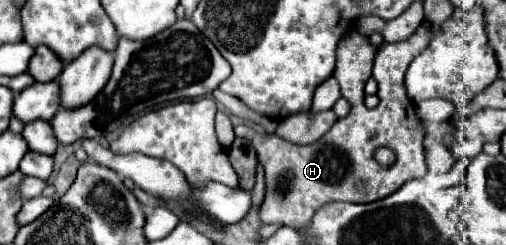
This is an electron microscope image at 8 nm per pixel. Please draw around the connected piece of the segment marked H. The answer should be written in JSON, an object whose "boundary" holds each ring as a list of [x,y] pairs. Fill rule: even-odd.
{"boundary":[[[423,23],[421,29],[417,29],[417,35],[413,35],[409,41],[403,41],[399,45],[387,45],[383,43],[379,49],[379,55],[375,57],[373,65],[373,45],[367,35],[359,33],[357,29],[351,29],[345,33],[345,37],[337,45],[337,67],[335,67],[335,79],[339,81],[345,99],[351,105],[351,111],[345,119],[339,119],[329,131],[327,137],[323,135],[321,141],[311,143],[311,145],[295,145],[285,139],[279,139],[277,135],[257,135],[251,133],[249,141],[253,143],[259,163],[265,169],[265,199],[259,207],[259,219],[263,225],[277,223],[293,229],[309,229],[309,221],[313,219],[313,213],[323,207],[325,203],[331,201],[349,201],[349,203],[373,203],[379,199],[385,199],[387,195],[395,193],[405,181],[423,177],[427,173],[427,167],[423,163],[423,127],[421,121],[417,119],[415,105],[413,101],[407,99],[405,93],[405,69],[409,67],[411,59],[425,49],[425,43],[429,43],[429,23]],[[375,75],[375,81],[379,83],[379,105],[375,109],[367,109],[363,103],[363,85],[365,81]],[[377,147],[389,147],[395,151],[397,161],[391,167],[381,167],[375,159],[373,153]]]}

